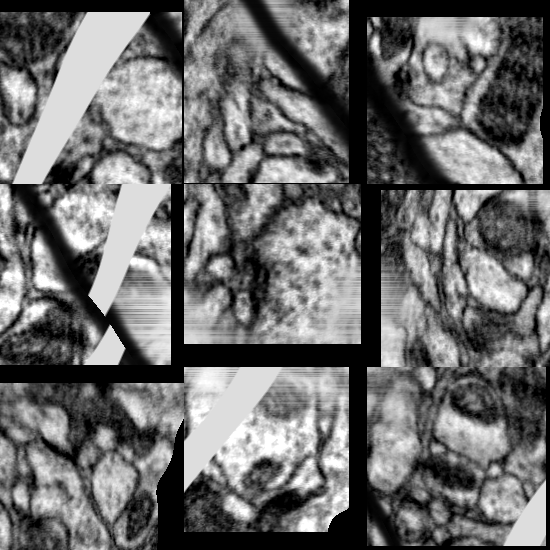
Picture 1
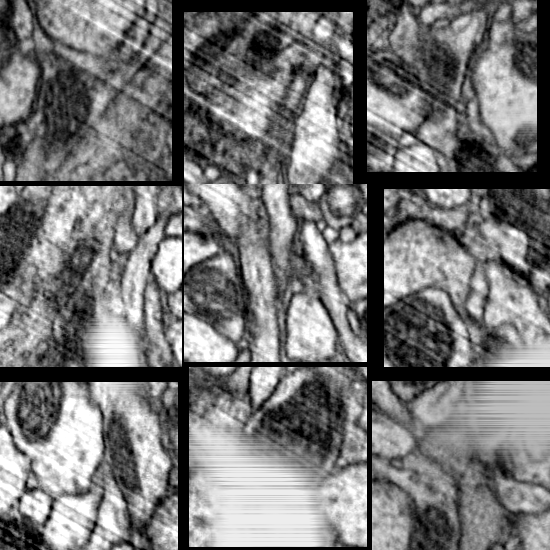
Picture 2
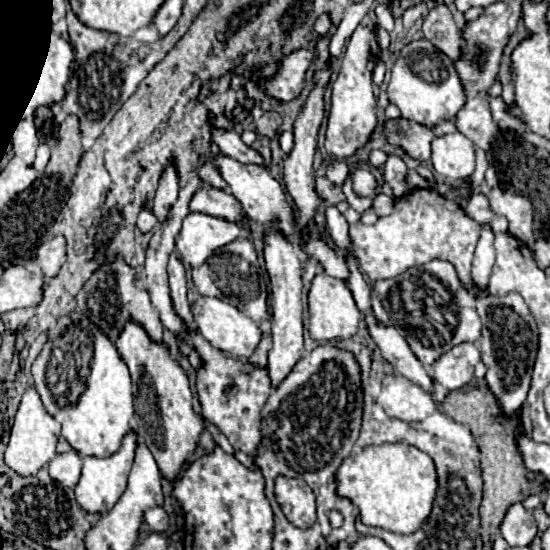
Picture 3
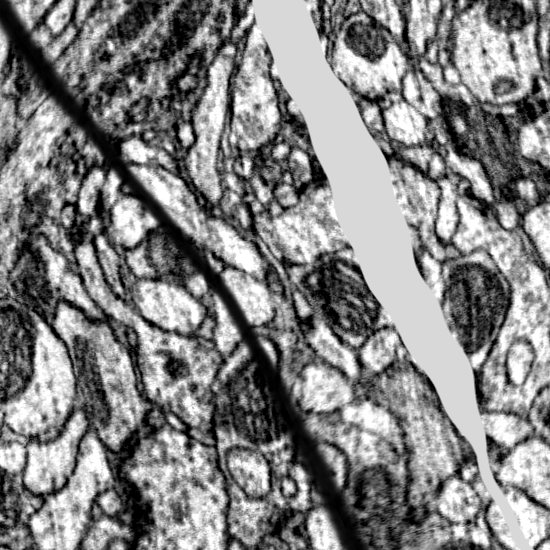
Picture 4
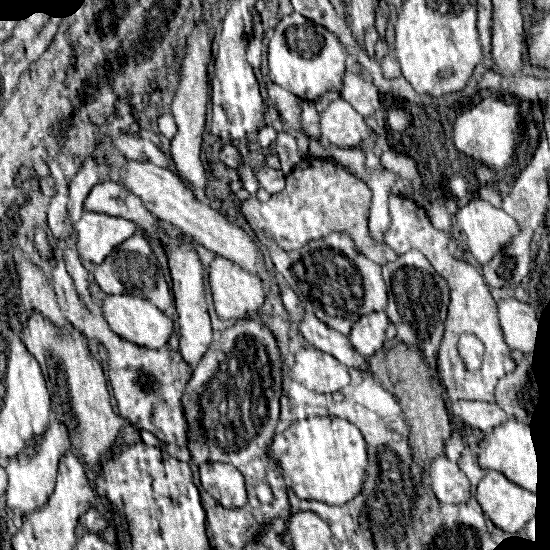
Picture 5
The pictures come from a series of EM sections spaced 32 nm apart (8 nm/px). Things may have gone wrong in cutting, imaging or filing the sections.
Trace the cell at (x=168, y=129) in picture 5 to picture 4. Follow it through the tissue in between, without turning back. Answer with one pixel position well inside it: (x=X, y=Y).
(x=186, y=134)

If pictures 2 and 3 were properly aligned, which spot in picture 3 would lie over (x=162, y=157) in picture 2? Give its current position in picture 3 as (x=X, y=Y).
(x=195, y=138)

